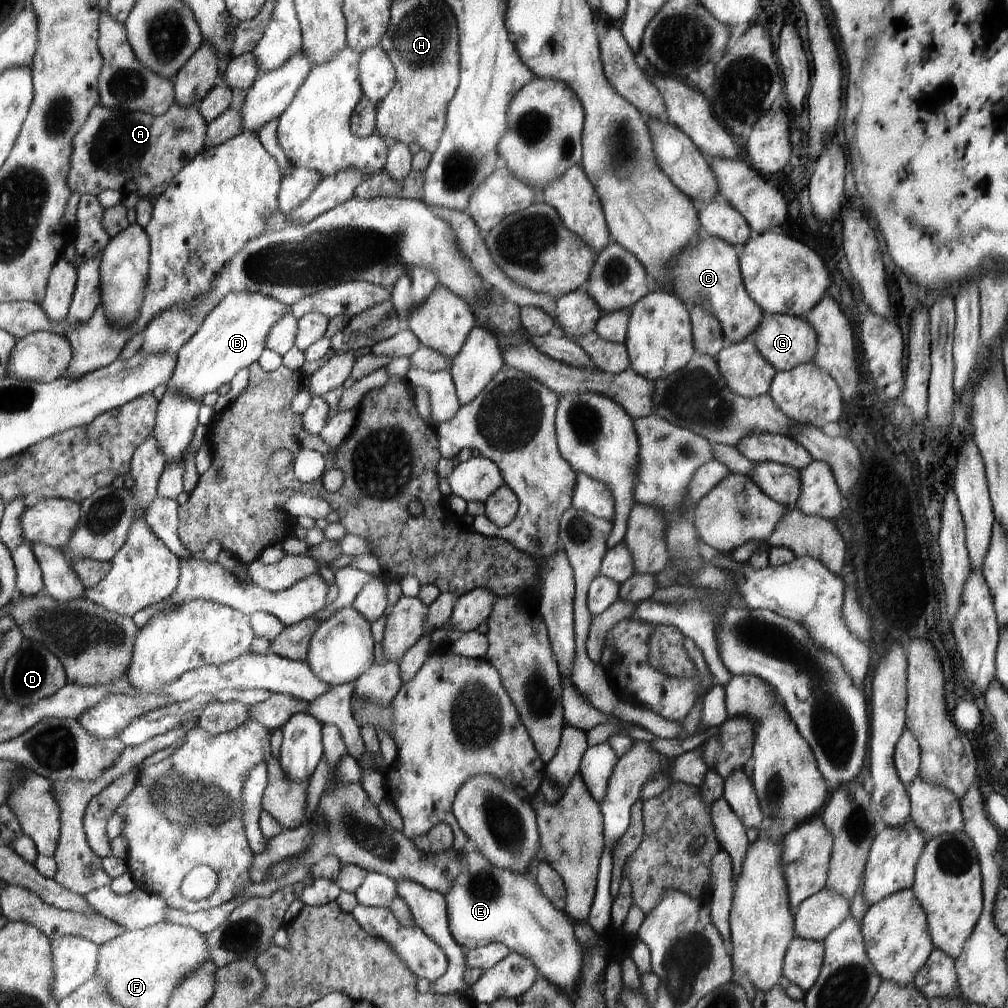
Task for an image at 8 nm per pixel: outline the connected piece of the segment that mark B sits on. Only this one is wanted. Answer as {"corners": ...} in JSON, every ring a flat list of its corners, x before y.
{"corners":[[256,291,252,294,250,292,228,292,220,304,216,304,216,308,212,308,202,326,192,336,191,341,177,353,175,371,167,383,167,387,176,388,178,392,184,392,184,394,202,401,204,394,218,390,221,386,235,379,240,371,257,363,262,351,267,348,267,337,270,335,271,329,280,321,280,318,289,313,291,313,290,305,284,305,274,298,262,296,260,292]]}

